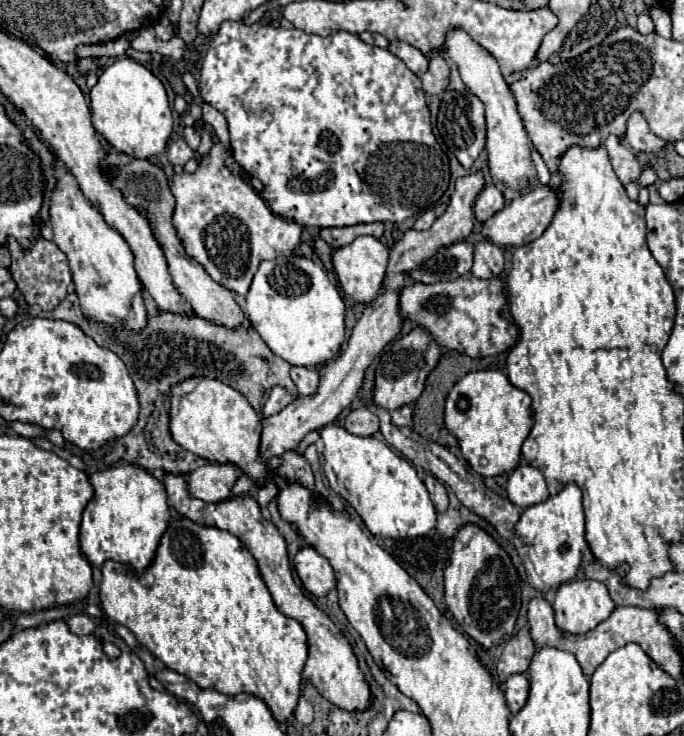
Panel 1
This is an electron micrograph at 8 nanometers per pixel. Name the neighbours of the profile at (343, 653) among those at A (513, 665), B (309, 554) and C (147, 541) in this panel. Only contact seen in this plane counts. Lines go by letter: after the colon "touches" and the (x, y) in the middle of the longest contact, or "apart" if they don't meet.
A: apart
B: touches (299, 583)
C: touches (166, 493)

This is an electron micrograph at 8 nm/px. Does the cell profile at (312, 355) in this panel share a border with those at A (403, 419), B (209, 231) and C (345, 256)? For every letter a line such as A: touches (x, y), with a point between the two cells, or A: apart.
A: apart
B: touches (265, 261)
C: touches (338, 287)

